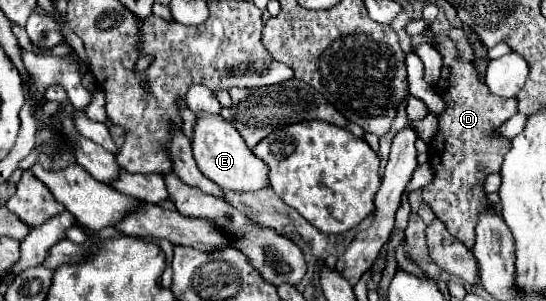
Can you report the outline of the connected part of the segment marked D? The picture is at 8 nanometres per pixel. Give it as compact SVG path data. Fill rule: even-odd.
M440 38L438 50L444 56L444 68L442 78L436 84L436 92L444 96L446 112L440 116L440 130L430 144L430 164L436 176L422 190L422 198L426 204L430 204L436 218L444 222L448 232L458 238L466 248L472 248L476 240L474 230L480 214L494 210L500 216L500 206L488 200L482 186L488 174L500 172L504 154L510 148L510 142L496 138L512 140L516 134L522 132L526 116L516 114L516 98L500 98L488 90L488 86L478 78L474 66L458 58L456 46L450 38ZM502 122L504 126L500 126ZM492 134L496 138L492 138Z

